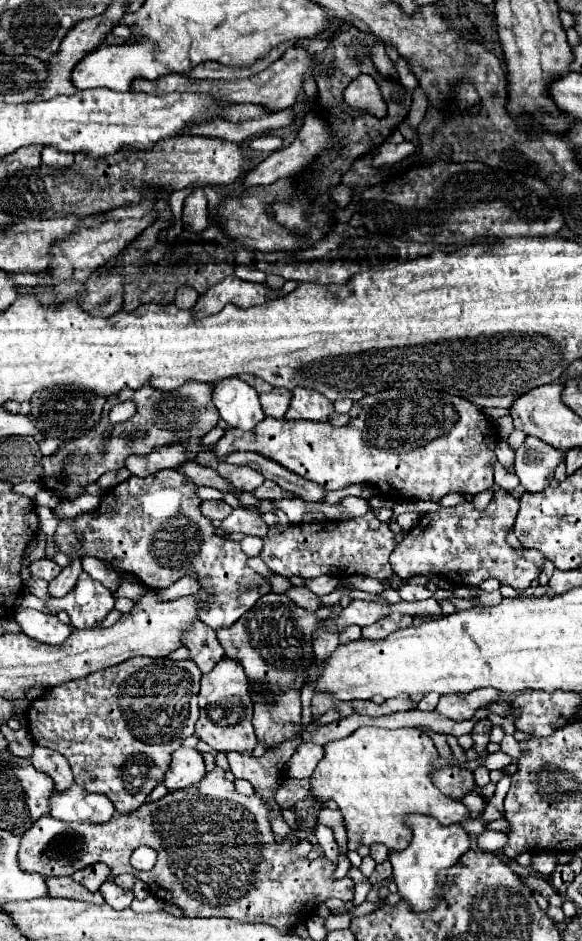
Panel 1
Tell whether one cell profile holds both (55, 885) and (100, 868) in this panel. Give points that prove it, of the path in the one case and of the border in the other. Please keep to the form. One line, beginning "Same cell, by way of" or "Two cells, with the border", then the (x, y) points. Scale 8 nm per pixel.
Two cells, with the border (72, 876), (74, 878), (74, 881), (77, 881), (80, 885), (84, 885), (84, 887), (88, 889), (88, 891), (99, 891)

